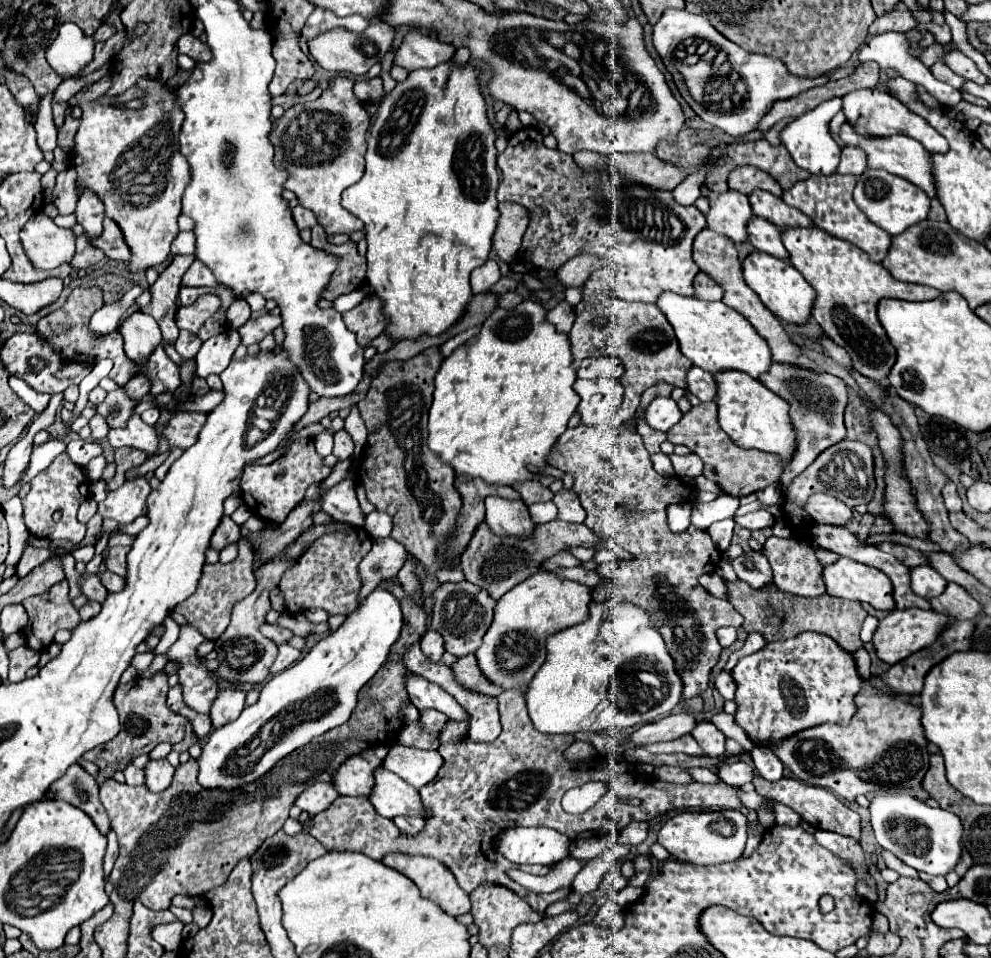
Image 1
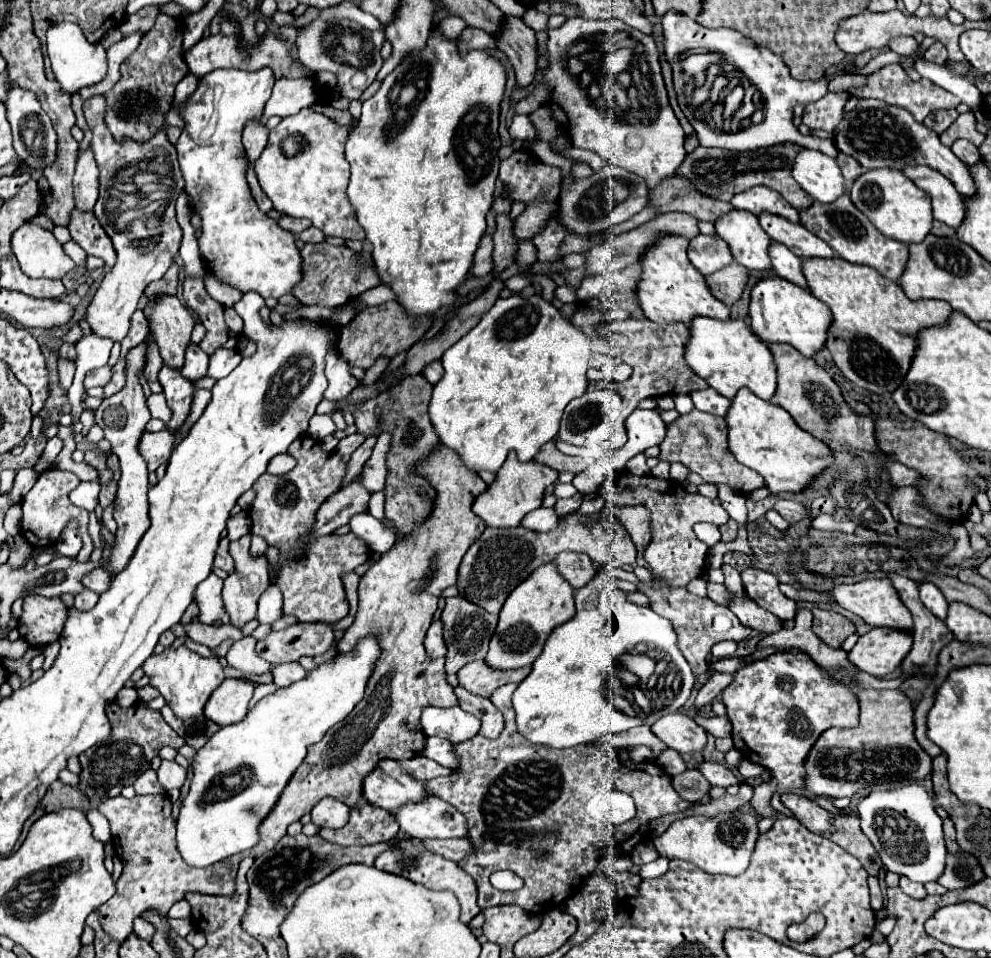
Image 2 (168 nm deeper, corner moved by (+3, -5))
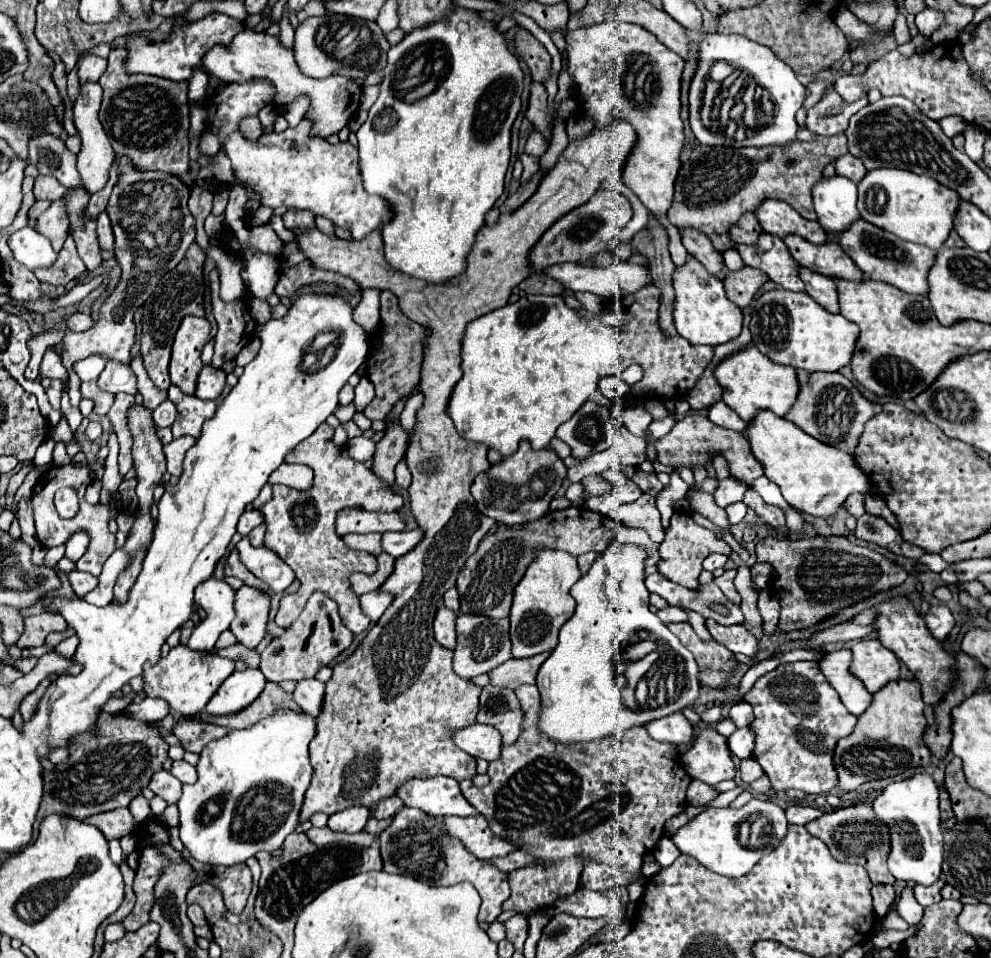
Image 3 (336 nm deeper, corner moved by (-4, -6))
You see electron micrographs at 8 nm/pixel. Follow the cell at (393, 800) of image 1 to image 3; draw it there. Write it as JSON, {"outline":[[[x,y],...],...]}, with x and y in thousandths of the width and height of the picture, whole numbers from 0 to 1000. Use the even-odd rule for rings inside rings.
{"outline":[[[448,853],[452,870],[456,874],[466,876],[466,880],[484,897],[511,895],[511,890],[519,890],[523,884],[517,878],[507,874],[498,874],[492,863],[492,857],[482,853]]]}

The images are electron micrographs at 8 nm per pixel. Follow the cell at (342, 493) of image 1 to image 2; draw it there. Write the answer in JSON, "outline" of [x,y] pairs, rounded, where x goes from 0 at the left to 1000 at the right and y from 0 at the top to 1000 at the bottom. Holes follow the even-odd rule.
{"outline":[[[362,534],[362,539],[354,539],[352,551],[364,564],[368,564],[376,576],[391,576],[401,564],[397,551],[382,545],[380,541],[376,541],[370,534]]]}

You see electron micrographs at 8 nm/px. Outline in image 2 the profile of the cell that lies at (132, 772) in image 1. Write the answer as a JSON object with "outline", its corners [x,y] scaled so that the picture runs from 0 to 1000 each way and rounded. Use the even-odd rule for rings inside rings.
{"outline":[[[148,804],[148,806],[144,806],[144,808],[136,814],[134,823],[136,823],[138,829],[164,829],[164,827],[166,827],[166,825],[162,823],[162,818],[158,816],[158,808],[156,808],[156,804]]]}

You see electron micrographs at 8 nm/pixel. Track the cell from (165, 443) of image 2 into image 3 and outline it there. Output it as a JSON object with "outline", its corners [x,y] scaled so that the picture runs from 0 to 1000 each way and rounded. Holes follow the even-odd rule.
{"outline":[[[182,456],[176,458],[174,462],[165,465],[165,473],[168,473],[168,481],[170,481],[170,494],[174,494],[176,498],[184,496],[184,481],[188,471],[196,465],[196,456]]]}

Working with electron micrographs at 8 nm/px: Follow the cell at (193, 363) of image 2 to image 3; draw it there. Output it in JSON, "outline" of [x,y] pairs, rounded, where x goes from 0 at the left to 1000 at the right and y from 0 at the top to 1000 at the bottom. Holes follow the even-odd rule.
{"outline":[[[208,381],[202,387],[200,394],[200,404],[198,404],[198,414],[206,419],[220,419],[224,414],[224,406],[228,402],[228,391],[224,385],[216,385]]]}

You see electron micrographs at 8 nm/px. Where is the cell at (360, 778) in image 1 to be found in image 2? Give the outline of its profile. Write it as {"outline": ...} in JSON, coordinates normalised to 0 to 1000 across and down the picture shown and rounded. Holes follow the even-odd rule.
{"outline":[[[384,793],[378,806],[372,806],[366,812],[366,835],[393,848],[429,831],[429,816],[421,816],[405,806],[399,793]]]}

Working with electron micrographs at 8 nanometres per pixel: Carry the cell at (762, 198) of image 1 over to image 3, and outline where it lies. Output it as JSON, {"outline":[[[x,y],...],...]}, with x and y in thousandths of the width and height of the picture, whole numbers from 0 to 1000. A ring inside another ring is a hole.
{"outline":[[[801,245],[793,247],[793,258],[797,260],[799,268],[813,281],[840,289],[840,291],[854,291],[854,293],[870,293],[872,285],[862,277],[862,272],[850,262],[846,254],[831,254],[819,256],[813,249]]]}

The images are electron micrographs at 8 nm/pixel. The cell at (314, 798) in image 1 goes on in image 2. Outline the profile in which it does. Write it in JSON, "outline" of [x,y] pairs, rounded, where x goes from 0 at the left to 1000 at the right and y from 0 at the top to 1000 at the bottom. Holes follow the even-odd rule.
{"outline":[[[326,833],[314,846],[314,858],[322,864],[344,864],[352,856],[352,841],[344,835]]]}

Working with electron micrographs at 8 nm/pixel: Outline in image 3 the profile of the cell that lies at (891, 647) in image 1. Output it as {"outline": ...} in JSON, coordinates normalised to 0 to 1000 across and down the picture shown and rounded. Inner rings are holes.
{"outline":[[[882,667],[866,669],[860,675],[860,682],[862,688],[858,692],[858,703],[872,713],[876,723],[884,723],[894,713],[906,709],[908,690],[888,669]]]}

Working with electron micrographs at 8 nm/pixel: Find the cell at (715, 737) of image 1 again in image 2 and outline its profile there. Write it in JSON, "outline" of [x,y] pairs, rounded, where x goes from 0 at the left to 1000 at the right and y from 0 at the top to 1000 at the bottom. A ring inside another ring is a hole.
{"outline":[[[687,743],[673,745],[657,758],[659,766],[687,787],[705,787],[713,779],[713,764]]]}

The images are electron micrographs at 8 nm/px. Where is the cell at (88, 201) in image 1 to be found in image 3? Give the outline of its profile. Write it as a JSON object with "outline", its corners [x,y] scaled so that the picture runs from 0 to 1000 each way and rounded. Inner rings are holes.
{"outline":[[[81,87],[81,97],[75,105],[75,128],[77,128],[77,135],[83,145],[83,158],[79,160],[79,181],[85,187],[85,195],[91,204],[99,201],[107,193],[109,176],[117,164],[113,158],[113,151],[99,126],[101,105],[103,105],[103,91],[99,87]]]}

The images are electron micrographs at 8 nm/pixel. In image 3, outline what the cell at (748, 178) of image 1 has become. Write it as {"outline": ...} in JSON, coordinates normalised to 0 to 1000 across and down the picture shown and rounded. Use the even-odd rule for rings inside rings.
{"outline":[[[783,208],[769,210],[765,214],[763,227],[773,243],[783,245],[787,249],[791,249],[795,245],[807,245],[809,249],[813,249],[821,256],[829,256],[836,252],[836,245],[831,243],[831,239],[827,237],[825,231],[815,231],[815,229],[807,227],[791,210],[783,210]]]}

